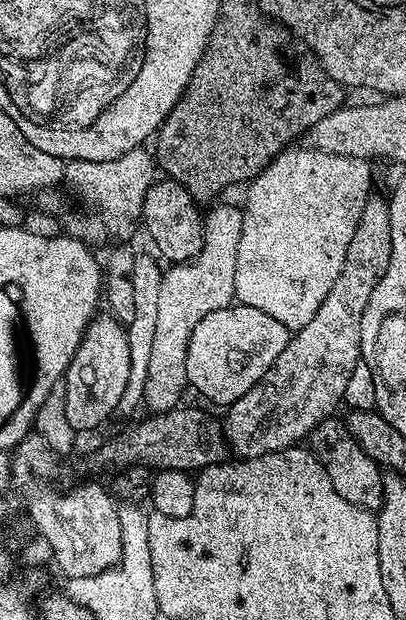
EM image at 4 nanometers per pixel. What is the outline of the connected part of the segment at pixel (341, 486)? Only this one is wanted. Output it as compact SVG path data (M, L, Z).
M328 419L321 422L311 432L309 448L318 457L323 465L325 475L329 475L329 483L349 503L353 503L358 509L377 511L383 502L383 474L380 466L369 455L365 455L363 448L353 439L353 435L347 430L342 420Z

